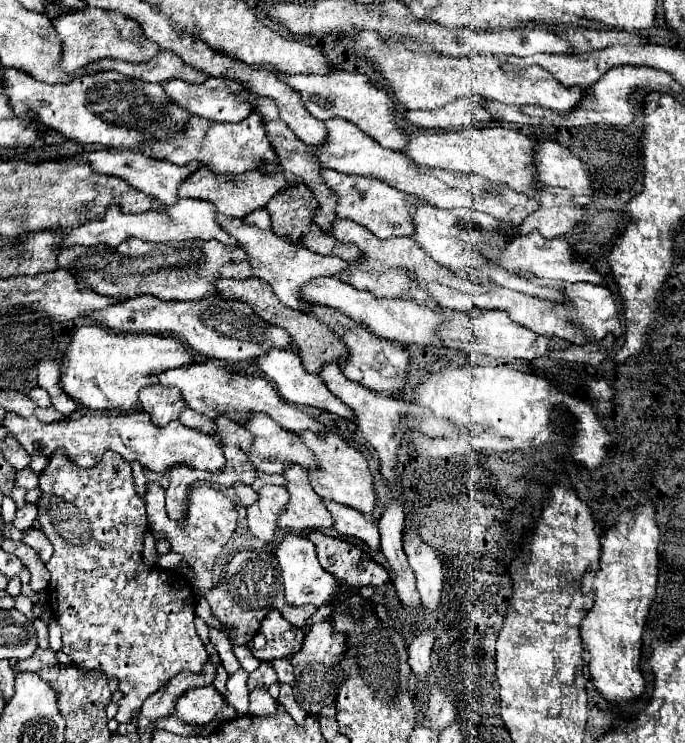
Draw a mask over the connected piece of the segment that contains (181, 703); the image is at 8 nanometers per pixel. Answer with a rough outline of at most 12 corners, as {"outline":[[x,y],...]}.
{"outline":[[214,685],[188,689],[172,717],[204,725],[222,713]]}

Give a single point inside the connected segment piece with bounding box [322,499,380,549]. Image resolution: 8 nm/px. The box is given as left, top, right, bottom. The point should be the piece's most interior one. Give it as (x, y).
(347, 521)

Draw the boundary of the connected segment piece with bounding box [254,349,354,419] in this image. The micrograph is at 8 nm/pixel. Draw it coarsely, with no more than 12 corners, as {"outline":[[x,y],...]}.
{"outline":[[270,349],[254,365],[296,407],[354,419],[294,351]]}

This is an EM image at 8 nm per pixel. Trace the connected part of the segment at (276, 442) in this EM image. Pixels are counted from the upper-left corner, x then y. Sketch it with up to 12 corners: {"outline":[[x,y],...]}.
{"outline":[[246,413],[256,471],[316,465],[306,445],[270,417]]}

